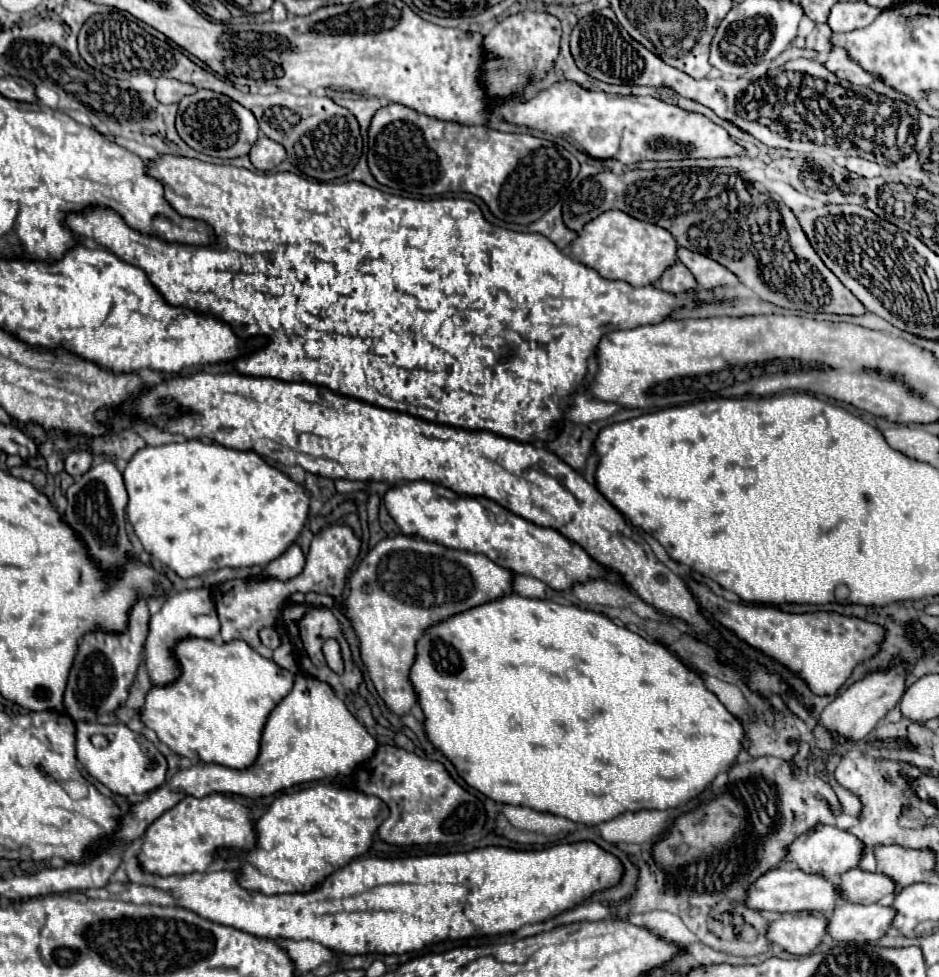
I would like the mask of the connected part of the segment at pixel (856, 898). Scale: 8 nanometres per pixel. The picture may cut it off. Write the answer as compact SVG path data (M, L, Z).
M852 869L842 875L838 889L844 899L852 903L876 903L884 895L892 895L896 891L896 883L884 873L868 873L862 869Z

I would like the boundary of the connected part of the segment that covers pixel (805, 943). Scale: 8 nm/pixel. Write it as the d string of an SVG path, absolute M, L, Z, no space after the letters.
M784 913L768 927L768 939L792 955L810 955L826 935L828 917L822 913Z

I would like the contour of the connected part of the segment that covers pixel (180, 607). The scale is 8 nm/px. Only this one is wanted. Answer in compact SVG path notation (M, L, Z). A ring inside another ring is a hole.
M190 589L166 599L162 609L150 617L150 633L146 639L146 667L152 685L170 685L178 677L178 661L174 661L174 645L186 637L214 639L220 633L220 621L208 589Z

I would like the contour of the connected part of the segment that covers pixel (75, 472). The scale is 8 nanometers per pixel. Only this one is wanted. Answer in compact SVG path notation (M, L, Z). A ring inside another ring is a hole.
M72 451L64 461L64 469L72 477L84 475L90 467L92 467L92 455L88 451Z

